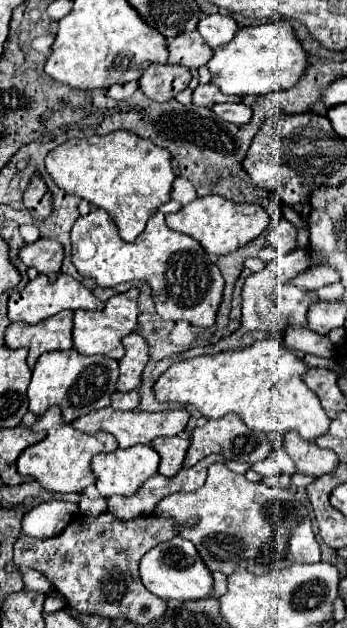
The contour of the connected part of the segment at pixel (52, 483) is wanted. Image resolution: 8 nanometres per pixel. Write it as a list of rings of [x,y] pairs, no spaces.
[[[52,408],[44,416],[40,416],[32,428],[46,432],[46,438],[26,448],[20,454],[16,466],[22,476],[34,478],[48,492],[58,492],[58,494],[84,492],[90,484],[96,482],[92,478],[92,472],[88,470],[88,462],[100,452],[114,452],[118,448],[118,442],[112,438],[112,434],[100,432],[96,436],[88,436],[88,434],[80,434],[78,430],[74,430],[70,424],[62,420],[58,408]]]

